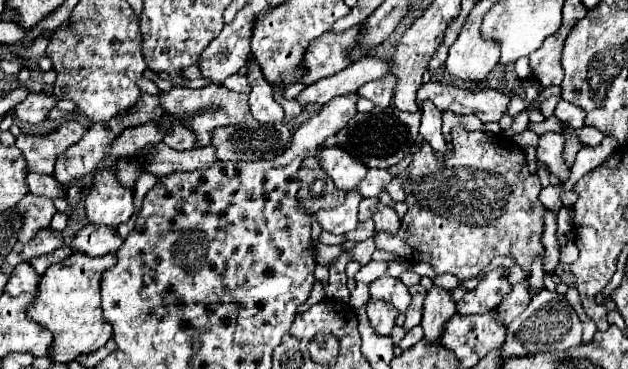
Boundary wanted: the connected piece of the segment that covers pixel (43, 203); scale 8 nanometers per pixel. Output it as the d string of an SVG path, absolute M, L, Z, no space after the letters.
M27 194L19 204L17 204L19 210L25 210L23 216L25 216L25 224L19 232L19 242L29 242L31 238L37 236L37 232L49 228L51 224L51 218L55 216L57 208L53 204L53 200L45 198L45 196L33 196L33 194Z

